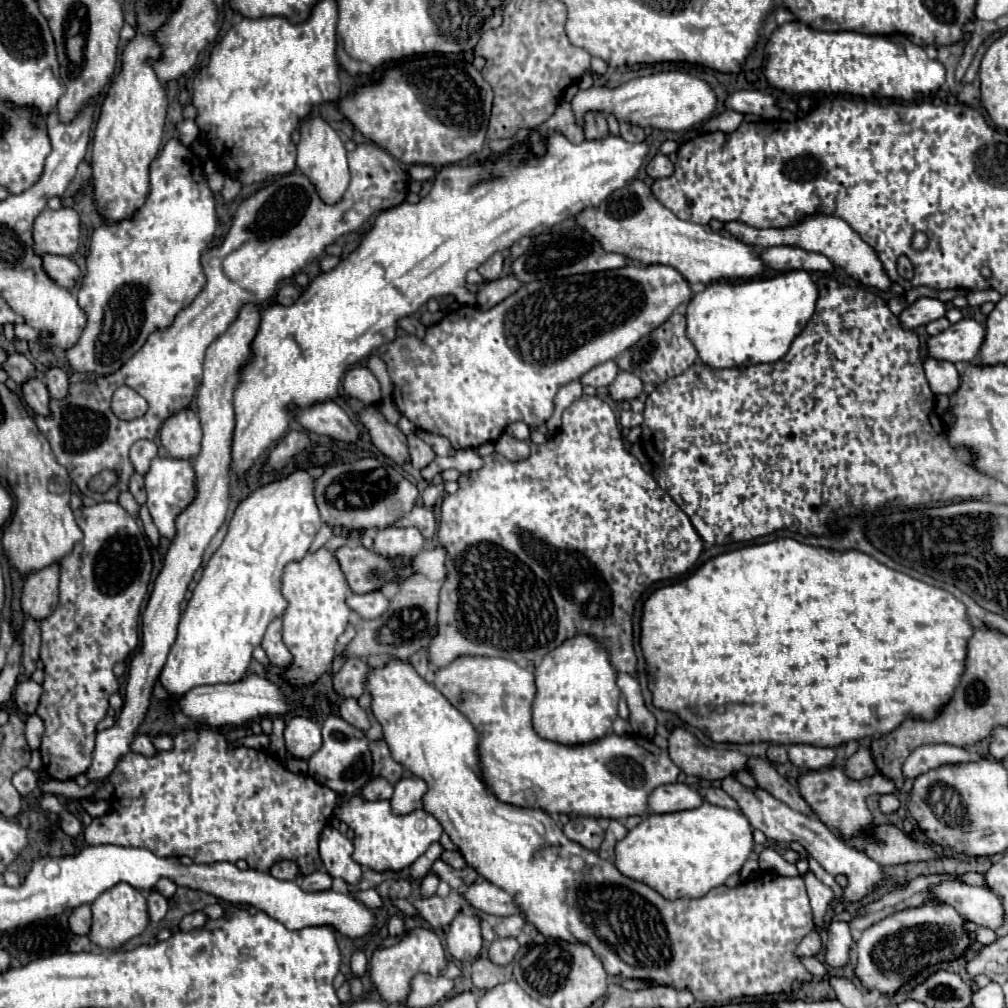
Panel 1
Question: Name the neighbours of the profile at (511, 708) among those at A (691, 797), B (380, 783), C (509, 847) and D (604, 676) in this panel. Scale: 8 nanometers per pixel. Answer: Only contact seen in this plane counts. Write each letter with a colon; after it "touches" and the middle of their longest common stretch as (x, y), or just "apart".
A: touches (654, 790)
B: apart
C: touches (480, 758)
D: touches (555, 740)

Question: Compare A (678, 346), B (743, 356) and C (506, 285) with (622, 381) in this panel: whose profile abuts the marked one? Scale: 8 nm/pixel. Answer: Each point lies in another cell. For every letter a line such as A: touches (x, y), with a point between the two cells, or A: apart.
A: touches (633, 374)
B: apart
C: apart

